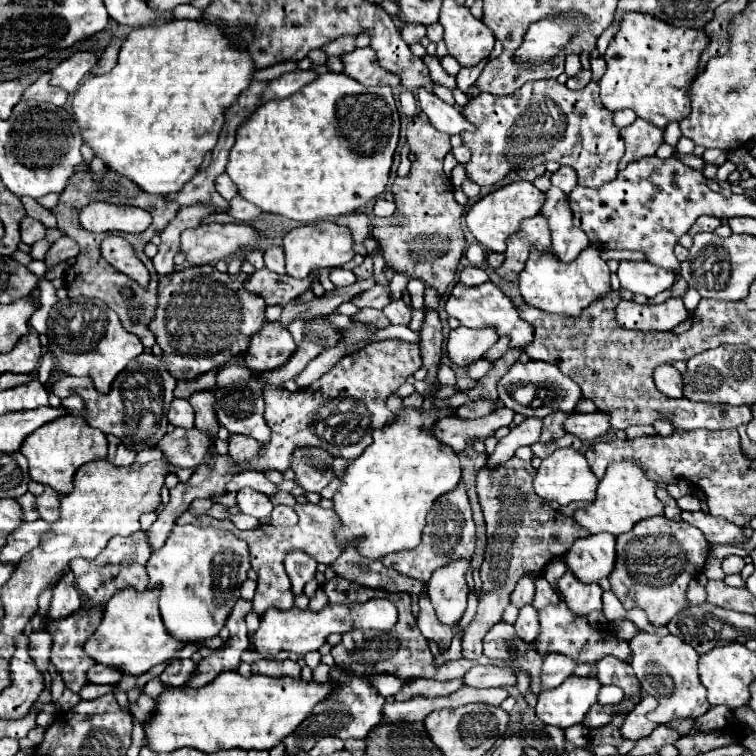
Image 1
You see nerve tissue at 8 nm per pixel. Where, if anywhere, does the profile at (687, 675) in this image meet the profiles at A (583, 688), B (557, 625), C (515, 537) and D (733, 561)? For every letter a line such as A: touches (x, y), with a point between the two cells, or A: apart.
A: apart
B: touches (631, 651)
C: apart
D: apart

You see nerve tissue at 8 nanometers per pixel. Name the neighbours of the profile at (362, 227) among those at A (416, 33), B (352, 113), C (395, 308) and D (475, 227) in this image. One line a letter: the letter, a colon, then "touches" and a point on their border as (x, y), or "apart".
A: apart
B: touches (346, 215)
C: apart
D: apart

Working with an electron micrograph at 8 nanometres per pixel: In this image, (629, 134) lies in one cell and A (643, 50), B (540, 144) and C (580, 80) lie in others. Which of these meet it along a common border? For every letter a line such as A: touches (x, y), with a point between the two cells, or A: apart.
A: touches (651, 122)
B: touches (624, 148)
C: apart

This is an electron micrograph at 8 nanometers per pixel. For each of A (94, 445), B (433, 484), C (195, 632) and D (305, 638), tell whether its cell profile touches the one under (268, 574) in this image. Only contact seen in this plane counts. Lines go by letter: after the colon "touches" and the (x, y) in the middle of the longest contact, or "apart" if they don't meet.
A: apart
B: touches (335, 528)
C: touches (225, 530)
D: touches (275, 608)

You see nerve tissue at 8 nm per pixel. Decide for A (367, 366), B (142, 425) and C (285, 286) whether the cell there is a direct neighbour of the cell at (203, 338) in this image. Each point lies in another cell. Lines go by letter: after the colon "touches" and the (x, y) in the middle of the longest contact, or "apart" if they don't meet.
A: apart
B: touches (167, 369)
C: touches (254, 292)

